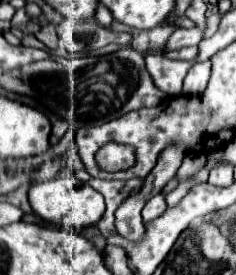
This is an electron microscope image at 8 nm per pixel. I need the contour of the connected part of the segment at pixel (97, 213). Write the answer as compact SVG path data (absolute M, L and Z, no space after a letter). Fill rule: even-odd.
M60 176L50 182L36 182L30 188L30 204L32 210L46 222L72 222L74 232L82 232L84 228L94 226L104 214L104 198L92 186L80 182L74 176Z

